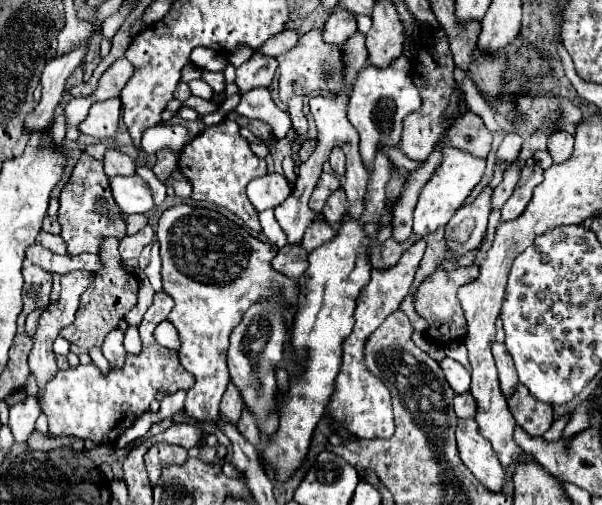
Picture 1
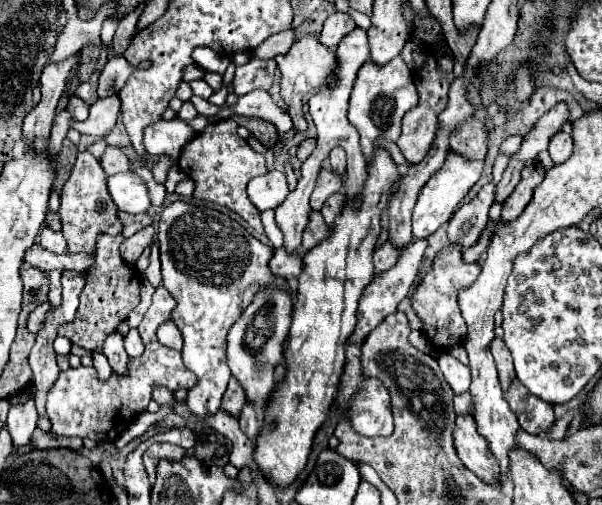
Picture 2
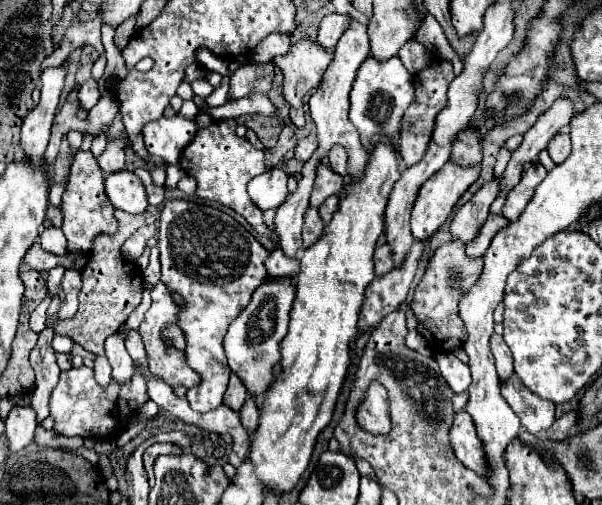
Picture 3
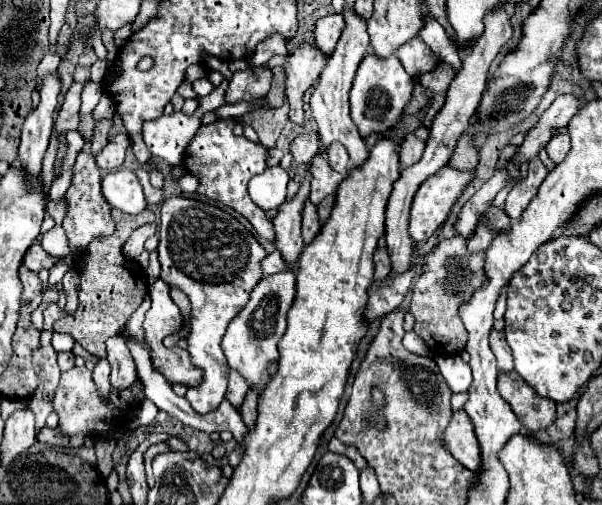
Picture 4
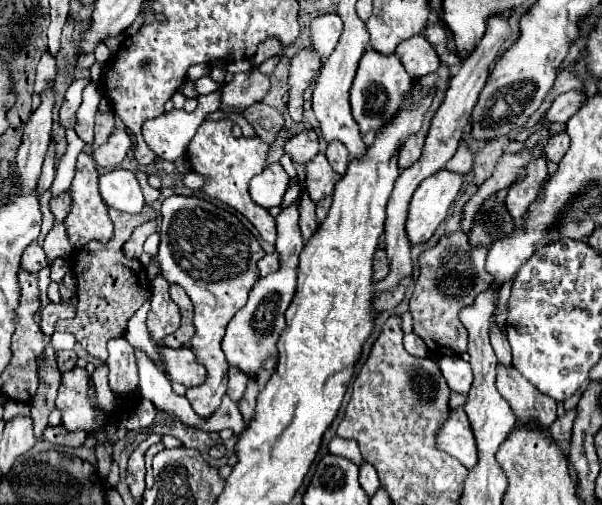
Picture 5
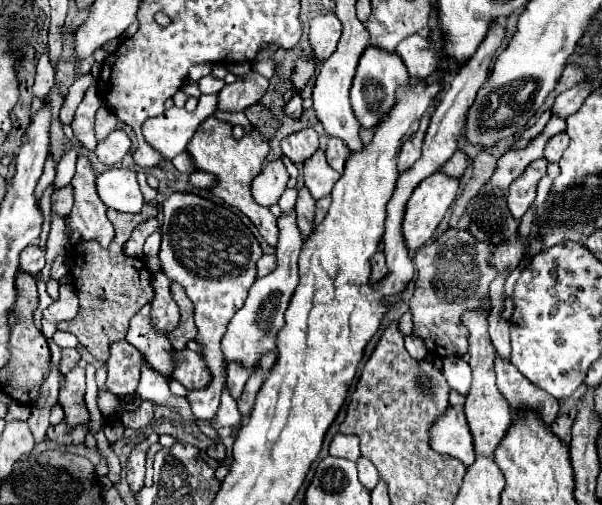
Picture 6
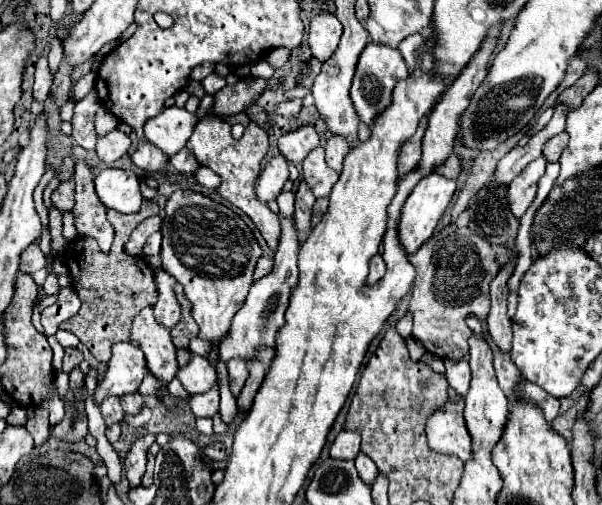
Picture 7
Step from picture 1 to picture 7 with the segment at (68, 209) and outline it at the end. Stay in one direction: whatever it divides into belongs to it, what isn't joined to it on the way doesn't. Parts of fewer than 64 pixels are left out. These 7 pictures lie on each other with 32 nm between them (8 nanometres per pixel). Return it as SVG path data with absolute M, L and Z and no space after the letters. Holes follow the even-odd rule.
M78 162L74 170L76 180L76 204L72 208L76 218L78 236L92 236L102 252L108 252L112 246L114 230L106 218L106 206L98 200L94 192L94 172Z

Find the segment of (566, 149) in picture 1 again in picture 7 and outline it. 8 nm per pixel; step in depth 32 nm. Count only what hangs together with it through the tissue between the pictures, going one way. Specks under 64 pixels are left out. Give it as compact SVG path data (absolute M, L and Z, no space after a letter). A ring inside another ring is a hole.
M566 132L554 136L554 138L552 138L550 142L546 142L544 148L542 148L544 158L546 158L548 162L558 162L558 158L560 158L562 150L566 148L566 144L568 144L568 136L566 136Z

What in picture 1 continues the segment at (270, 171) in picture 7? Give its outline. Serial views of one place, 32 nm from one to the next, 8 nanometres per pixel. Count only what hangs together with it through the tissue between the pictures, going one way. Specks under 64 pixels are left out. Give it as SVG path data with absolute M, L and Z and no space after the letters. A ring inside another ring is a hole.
M278 172L266 174L262 178L254 178L248 184L248 198L258 212L266 208L276 208L286 200L288 194L290 194L290 186L286 178Z

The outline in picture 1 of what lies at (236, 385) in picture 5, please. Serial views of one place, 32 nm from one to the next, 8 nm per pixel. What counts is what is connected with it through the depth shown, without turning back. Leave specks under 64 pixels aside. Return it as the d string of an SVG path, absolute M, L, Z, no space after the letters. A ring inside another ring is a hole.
M230 382L230 384L228 384L228 388L226 388L226 392L224 392L224 396L222 396L220 412L222 412L228 420L236 420L236 422L238 422L238 416L240 416L242 408L244 408L242 396L240 396L240 392L238 392L236 384L234 384L234 382Z

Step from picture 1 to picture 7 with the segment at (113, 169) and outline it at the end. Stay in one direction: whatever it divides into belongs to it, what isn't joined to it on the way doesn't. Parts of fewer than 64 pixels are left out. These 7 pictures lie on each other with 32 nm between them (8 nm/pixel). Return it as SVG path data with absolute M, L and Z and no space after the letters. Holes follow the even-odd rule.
M110 130L108 134L104 134L104 136L98 138L96 154L98 154L98 158L100 158L102 162L112 164L112 162L120 160L120 158L126 154L128 146L130 146L130 138L128 138L124 132L120 132L120 130Z

